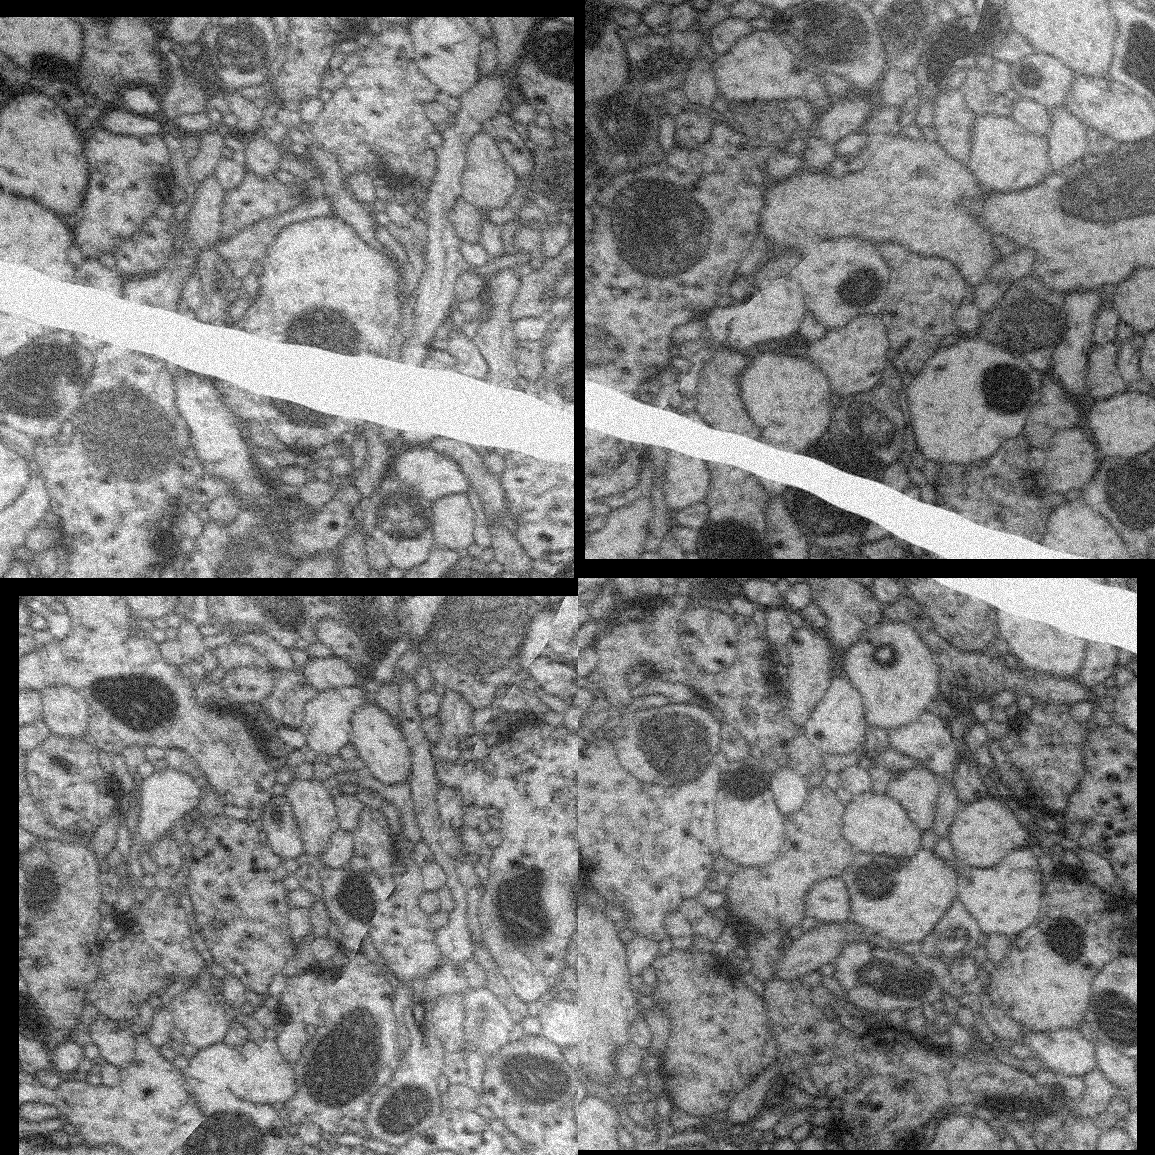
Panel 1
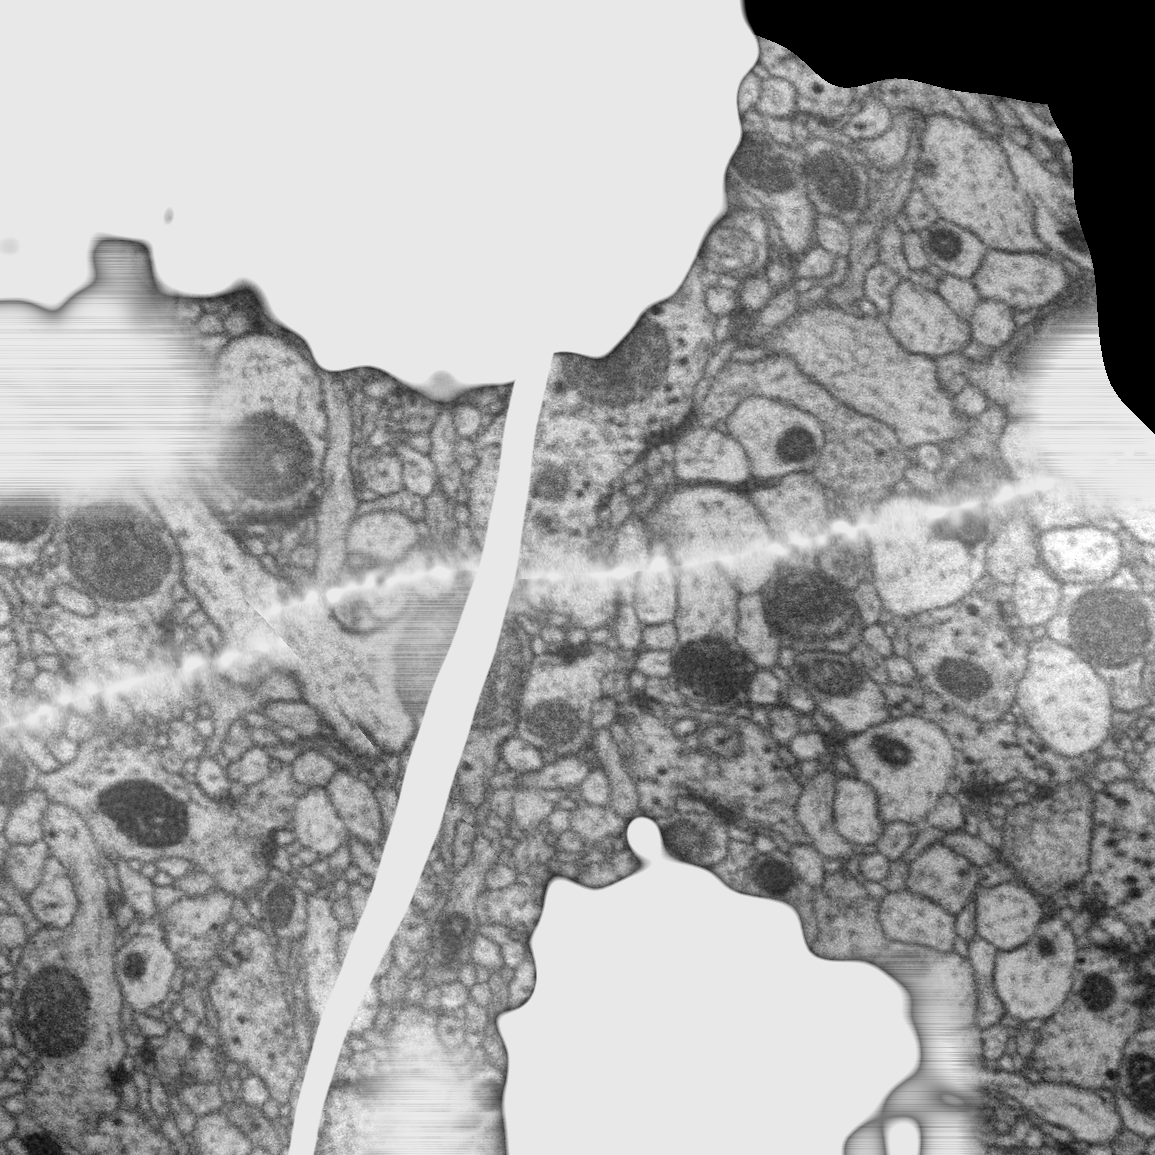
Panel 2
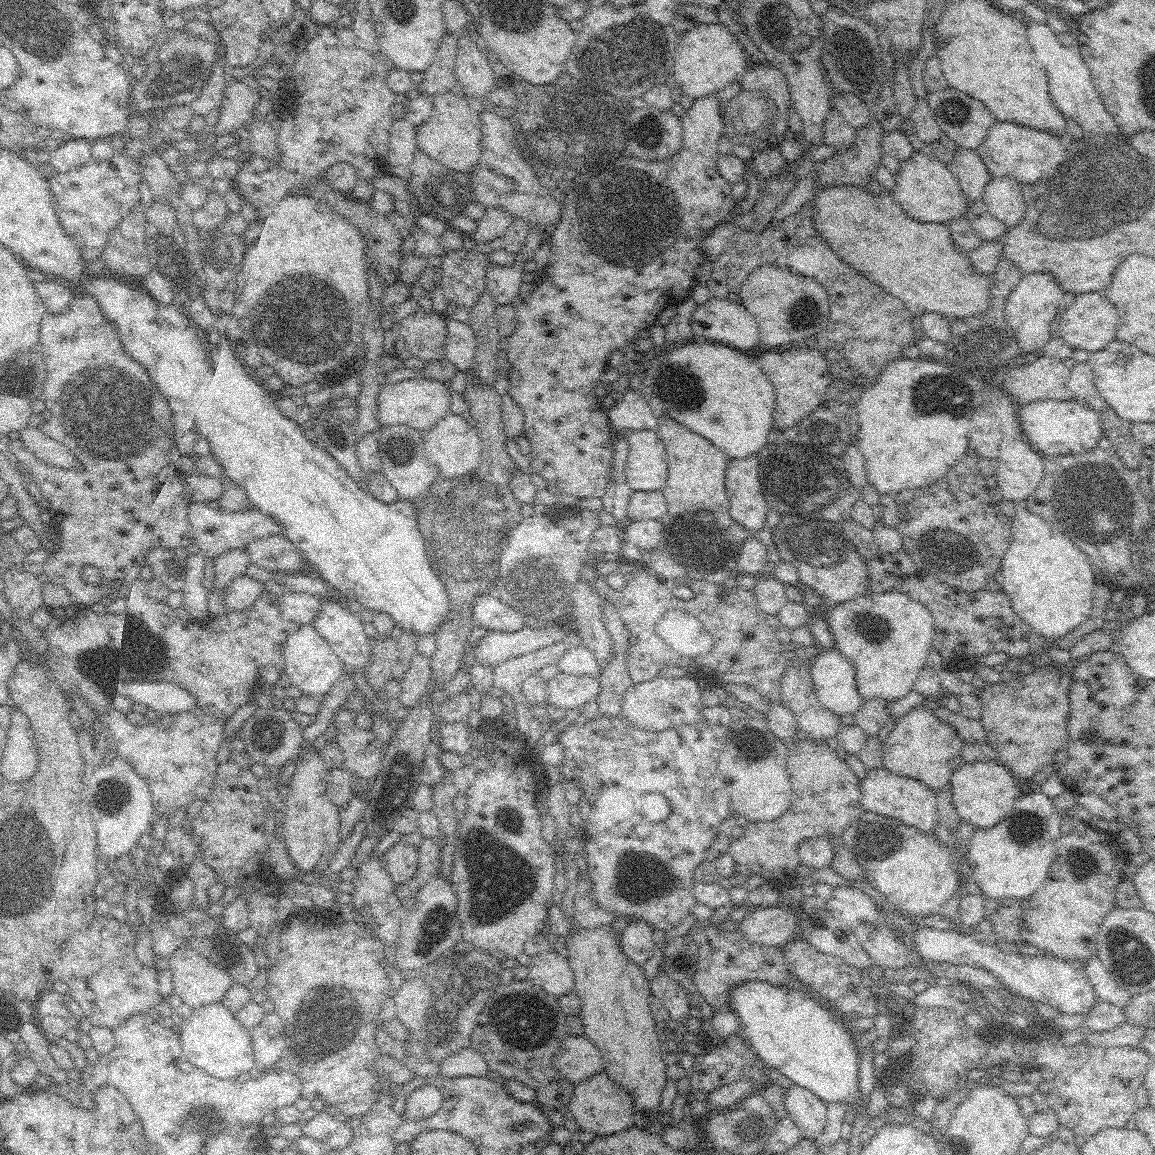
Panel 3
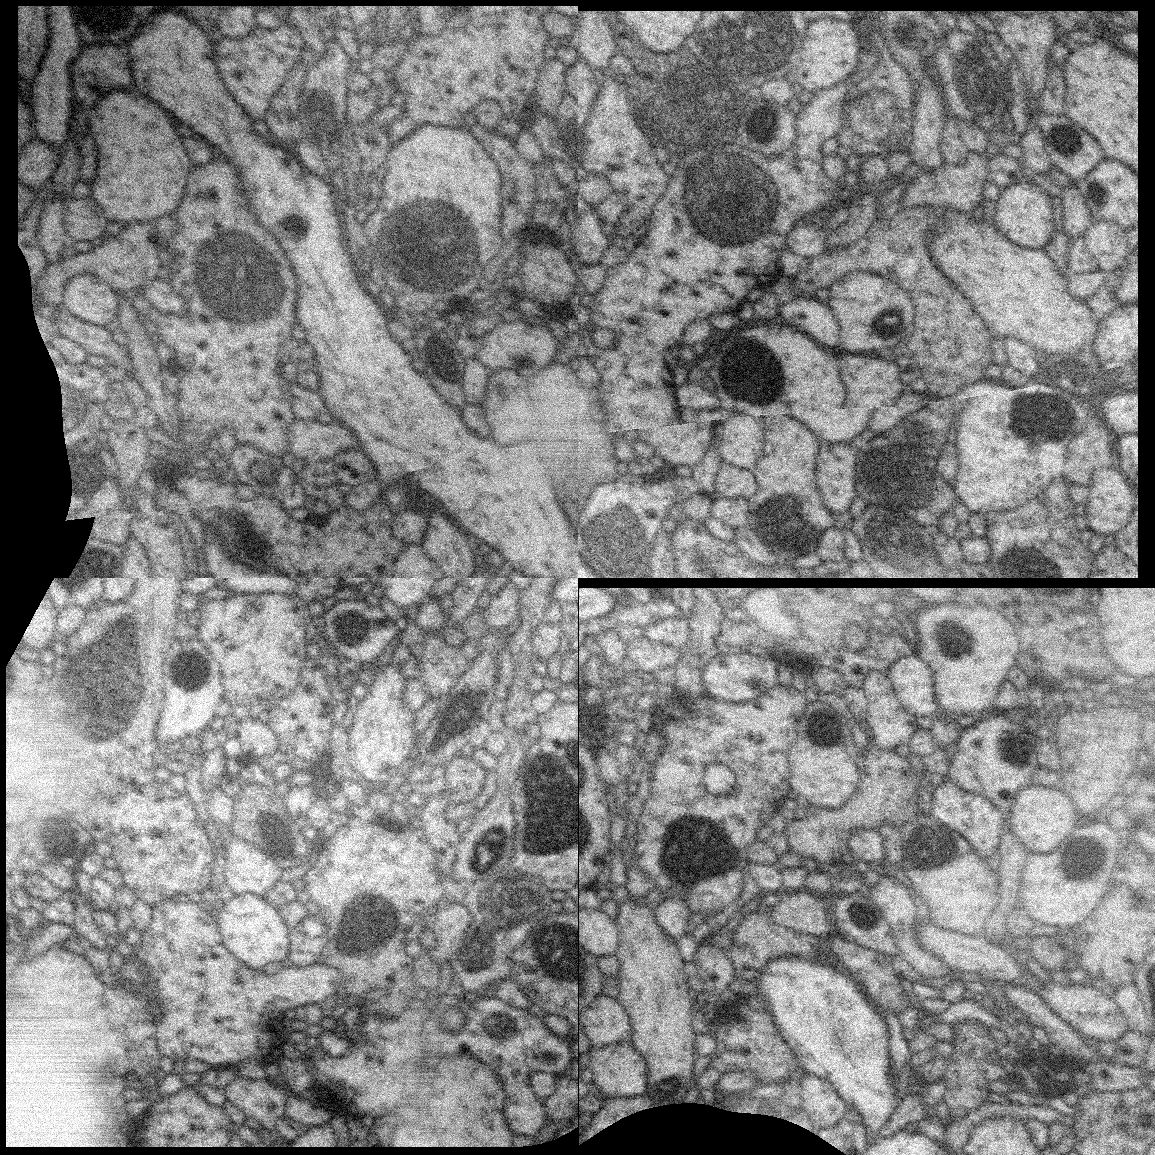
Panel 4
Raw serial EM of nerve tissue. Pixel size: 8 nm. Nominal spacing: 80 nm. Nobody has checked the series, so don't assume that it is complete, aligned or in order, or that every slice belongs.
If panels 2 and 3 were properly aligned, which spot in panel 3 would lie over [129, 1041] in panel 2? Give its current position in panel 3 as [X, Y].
[105, 870]

